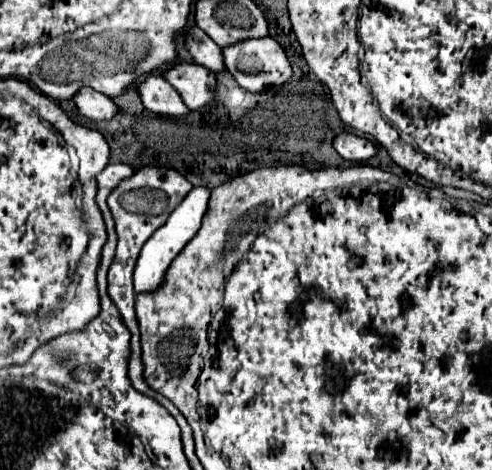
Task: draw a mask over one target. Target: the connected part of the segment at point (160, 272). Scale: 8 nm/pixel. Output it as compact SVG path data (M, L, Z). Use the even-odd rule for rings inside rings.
M207 187L191 189L189 195L181 201L181 205L169 215L167 223L163 227L159 227L159 231L149 237L149 241L141 249L141 255L139 255L135 271L133 271L135 293L155 293L163 285L171 261L197 235L197 231L201 227L201 219L203 219L205 211L207 211L207 203L209 203L209 189Z

